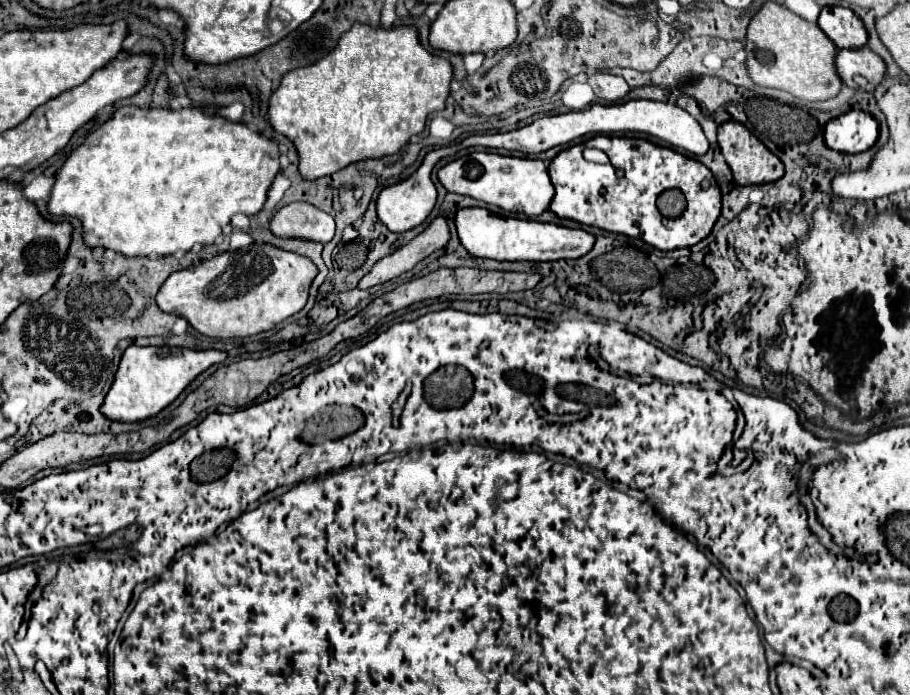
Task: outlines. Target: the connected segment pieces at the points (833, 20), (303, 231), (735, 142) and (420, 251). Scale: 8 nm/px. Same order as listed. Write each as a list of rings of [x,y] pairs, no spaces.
[[[824,7],[818,17],[820,29],[830,37],[838,49],[852,49],[866,45],[866,27],[852,9],[846,7]]]
[[[290,203],[272,217],[270,229],[280,237],[302,237],[328,243],[334,237],[334,219],[310,203]]]
[[[726,121],[718,127],[718,145],[720,151],[730,165],[734,173],[734,181],[740,185],[764,185],[764,183],[774,183],[782,179],[784,175],[784,165],[782,161],[770,153],[762,141],[758,141],[742,123],[738,121]]]
[[[436,217],[420,235],[416,235],[408,245],[396,249],[392,255],[380,259],[368,275],[362,277],[358,289],[370,289],[378,283],[386,283],[402,273],[414,269],[416,263],[426,259],[430,253],[444,249],[450,241],[450,229],[444,217]]]

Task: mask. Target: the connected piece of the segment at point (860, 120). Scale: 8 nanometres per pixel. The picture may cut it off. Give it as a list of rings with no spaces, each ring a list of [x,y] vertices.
[[[852,109],[826,125],[826,145],[840,153],[862,153],[878,141],[878,121],[860,109]]]

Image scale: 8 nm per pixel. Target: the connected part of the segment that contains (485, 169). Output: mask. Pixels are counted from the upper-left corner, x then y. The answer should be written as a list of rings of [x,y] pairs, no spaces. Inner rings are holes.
[[[470,153],[446,163],[438,171],[438,179],[450,193],[468,195],[478,201],[498,205],[510,213],[522,213],[526,217],[538,217],[540,213],[544,213],[554,197],[554,187],[546,163],[542,159],[532,159],[532,157]]]

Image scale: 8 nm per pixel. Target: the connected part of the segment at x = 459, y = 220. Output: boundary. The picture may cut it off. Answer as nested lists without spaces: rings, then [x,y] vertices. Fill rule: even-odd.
[[[468,207],[456,213],[456,229],[462,245],[472,257],[496,261],[560,261],[588,255],[596,243],[594,235],[582,229],[566,229],[554,223],[498,217],[482,207]]]

